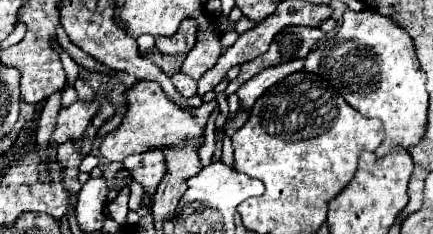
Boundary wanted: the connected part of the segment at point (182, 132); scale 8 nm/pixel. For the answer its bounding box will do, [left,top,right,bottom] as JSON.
[100,80,216,162]

